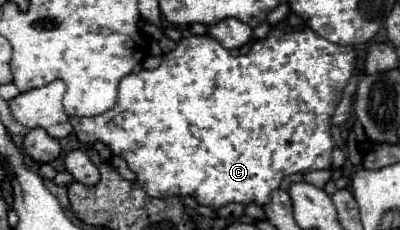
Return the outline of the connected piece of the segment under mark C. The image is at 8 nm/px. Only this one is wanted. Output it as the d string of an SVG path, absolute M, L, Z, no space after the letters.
M274 29L274 31L270 31L270 35L266 39L254 41L254 45L250 47L250 51L246 55L236 55L236 57L210 35L188 37L188 39L182 39L174 51L164 55L162 65L158 69L142 69L140 73L126 75L118 85L120 95L118 95L114 109L110 109L102 115L96 115L96 117L78 117L78 119L72 119L70 123L72 123L74 133L78 135L80 141L84 141L84 143L102 141L112 149L114 155L126 159L128 167L136 173L138 185L142 185L142 189L146 189L146 193L150 193L150 197L194 195L200 205L214 207L214 209L218 209L226 203L232 203L232 201L242 203L242 205L244 203L264 205L270 201L270 193L280 187L280 181L286 175L308 173L308 171L316 171L316 169L330 169L332 149L334 149L334 143L330 137L330 119L342 99L342 91L348 85L352 71L354 71L354 59L356 59L354 47L330 43L324 37L320 37L318 33L314 33L312 29L304 29L304 31L296 31L296 33L282 33L282 31Z

